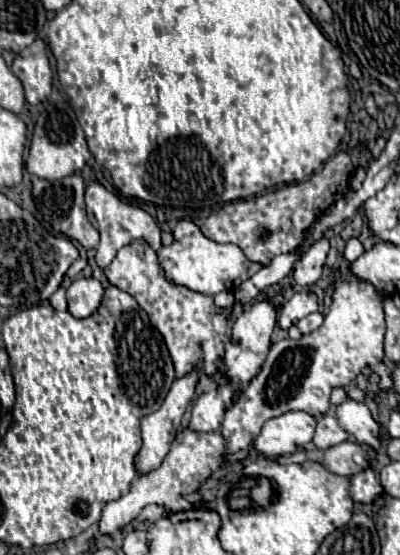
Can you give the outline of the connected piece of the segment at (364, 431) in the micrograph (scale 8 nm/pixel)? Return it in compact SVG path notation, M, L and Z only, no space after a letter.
M353 399L343 401L337 407L337 421L361 445L373 449L381 447L381 425L375 423L371 411L363 403L357 403Z

